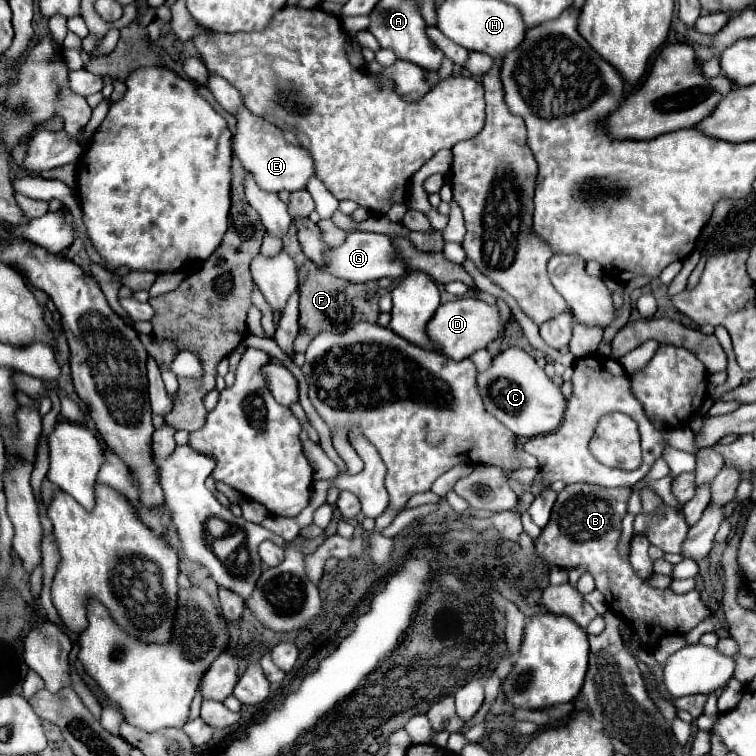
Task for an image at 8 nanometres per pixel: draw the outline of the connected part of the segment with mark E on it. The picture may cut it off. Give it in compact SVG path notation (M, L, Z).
M243 106L239 108L235 118L237 118L237 126L233 136L233 152L241 160L243 168L253 174L255 182L267 192L281 192L281 190L295 192L305 188L307 180L315 174L311 154L301 146L289 144L277 126L273 126L265 118L251 114Z

